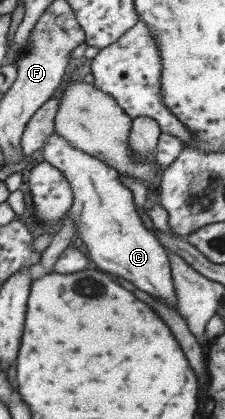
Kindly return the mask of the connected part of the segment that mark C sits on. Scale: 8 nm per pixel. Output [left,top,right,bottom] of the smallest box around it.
[41,132,177,311]

